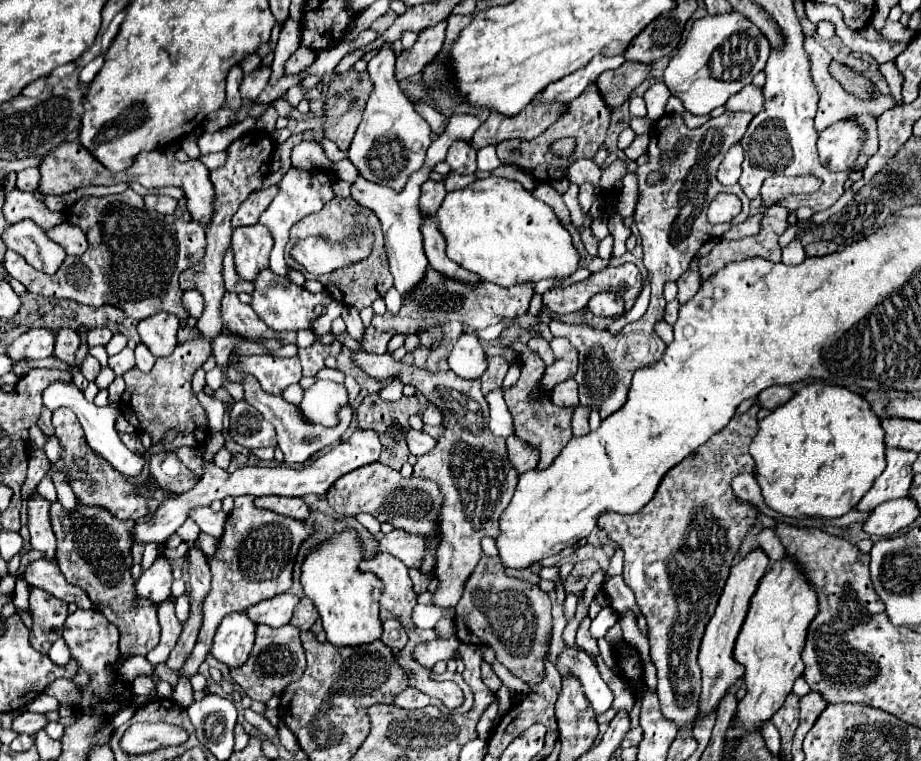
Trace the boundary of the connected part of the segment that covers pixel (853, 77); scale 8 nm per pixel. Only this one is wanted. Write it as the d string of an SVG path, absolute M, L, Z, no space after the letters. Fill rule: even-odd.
M835 60L831 62L831 74L837 76L839 84L843 84L843 88L847 88L847 92L851 92L851 94L867 100L867 98L869 98L869 96L867 96L867 88L875 88L873 82L869 82L865 76L853 72L853 70L847 68L847 66L835 68L835 64L839 64L839 62L835 62Z

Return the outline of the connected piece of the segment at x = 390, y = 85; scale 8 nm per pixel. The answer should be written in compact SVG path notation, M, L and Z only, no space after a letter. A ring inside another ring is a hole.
M385 44L379 54L369 60L367 72L373 82L373 92L367 100L367 108L363 120L355 132L347 158L355 164L357 172L375 184L383 184L401 192L407 178L423 166L423 156L427 152L427 144L431 144L431 128L417 114L415 106L401 92L399 82L395 80L395 54L391 44Z

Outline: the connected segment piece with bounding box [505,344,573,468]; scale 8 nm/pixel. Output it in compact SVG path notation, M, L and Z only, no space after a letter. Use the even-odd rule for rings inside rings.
M513 344L513 348L517 350L519 360L521 360L523 366L521 366L519 382L513 388L505 390L505 402L507 402L509 412L513 416L513 422L515 422L515 436L529 442L529 444L533 444L535 448L539 448L539 452L541 452L539 468L543 468L543 466L551 464L551 460L555 460L555 456L559 456L559 452L571 440L571 436L573 436L571 434L571 414L573 414L573 410L557 408L551 402L543 402L543 404L527 402L527 396L531 394L531 390L539 382L539 376L543 376L543 372L545 372L545 364L537 354L533 354L529 350L527 344Z

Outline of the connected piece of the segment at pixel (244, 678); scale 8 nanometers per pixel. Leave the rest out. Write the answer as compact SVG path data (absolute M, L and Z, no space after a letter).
M261 624L257 626L255 648L249 656L249 662L237 672L231 672L231 676L251 700L259 700L265 704L271 696L279 696L279 692L283 692L287 684L299 680L299 676L303 674L303 668L305 668L305 652L301 648L299 630L291 624L281 628L271 628Z

